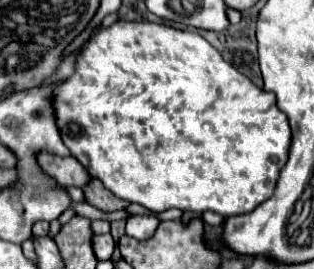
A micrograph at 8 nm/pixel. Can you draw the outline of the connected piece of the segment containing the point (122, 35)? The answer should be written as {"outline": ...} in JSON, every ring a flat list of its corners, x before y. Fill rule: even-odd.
{"outline":[[115,21,111,27,101,29,89,41,89,45,79,55,75,73,57,89,57,123,61,127,63,143,69,147,71,155,79,159,95,179,101,179,103,185,115,197,125,199,129,203,139,203,151,211,165,211,175,207,197,215,203,215,205,211,215,211,223,217,251,213,257,205,261,205,275,193,279,173,285,167,291,149,291,127,287,115,277,109,273,93,259,89,251,83,249,77,245,77,233,65,223,61,221,53,211,43,207,43,199,33,179,31,175,27,151,21]]}

